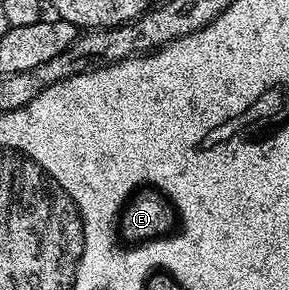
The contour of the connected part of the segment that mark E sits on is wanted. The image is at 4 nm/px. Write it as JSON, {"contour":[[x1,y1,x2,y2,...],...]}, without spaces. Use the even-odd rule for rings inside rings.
{"contour":[[138,179,138,183,122,195,122,203,114,207,114,219,110,219,110,236,114,239,115,249,122,251,122,255,142,251,142,247,154,247,154,243,182,239,182,235,186,235,186,215,182,215,178,199,174,199,162,183,154,183,154,179]]}

